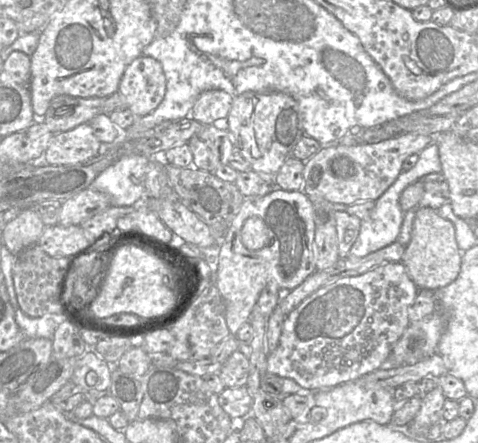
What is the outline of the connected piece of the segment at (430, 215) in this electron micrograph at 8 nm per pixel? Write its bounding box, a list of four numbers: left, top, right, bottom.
[401,207,461,291]

